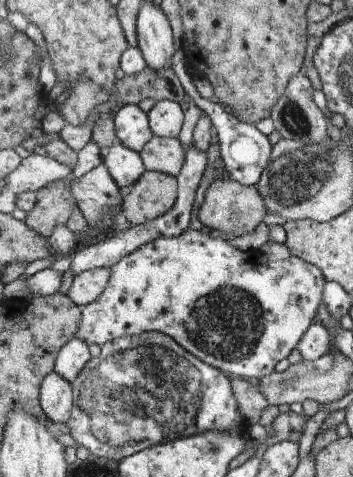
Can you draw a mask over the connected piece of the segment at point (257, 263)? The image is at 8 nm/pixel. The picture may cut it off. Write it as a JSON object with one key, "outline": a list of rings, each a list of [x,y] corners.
{"outline":[[[188,228],[182,234],[173,236],[170,238],[157,238],[152,242],[143,244],[140,248],[134,250],[121,258],[114,266],[111,266],[111,280],[100,295],[98,300],[87,304],[82,308],[82,318],[79,322],[79,334],[80,340],[87,341],[88,344],[98,344],[102,346],[108,341],[114,341],[125,336],[138,336],[144,332],[158,332],[172,337],[172,340],[178,342],[182,348],[188,350],[188,352],[194,354],[200,358],[200,360],[206,362],[206,364],[219,368],[226,375],[230,377],[246,378],[246,380],[259,381],[264,376],[272,374],[274,366],[288,358],[290,352],[298,346],[300,338],[304,336],[304,332],[308,330],[310,324],[317,320],[316,311],[322,300],[322,292],[324,290],[324,284],[326,280],[322,271],[316,266],[308,264],[300,258],[290,257],[288,260],[282,261],[269,261],[268,257],[262,250],[257,251],[242,251],[234,246],[225,242],[225,239],[218,240],[218,238],[212,238],[210,234],[207,234],[201,229],[193,230]]]}

